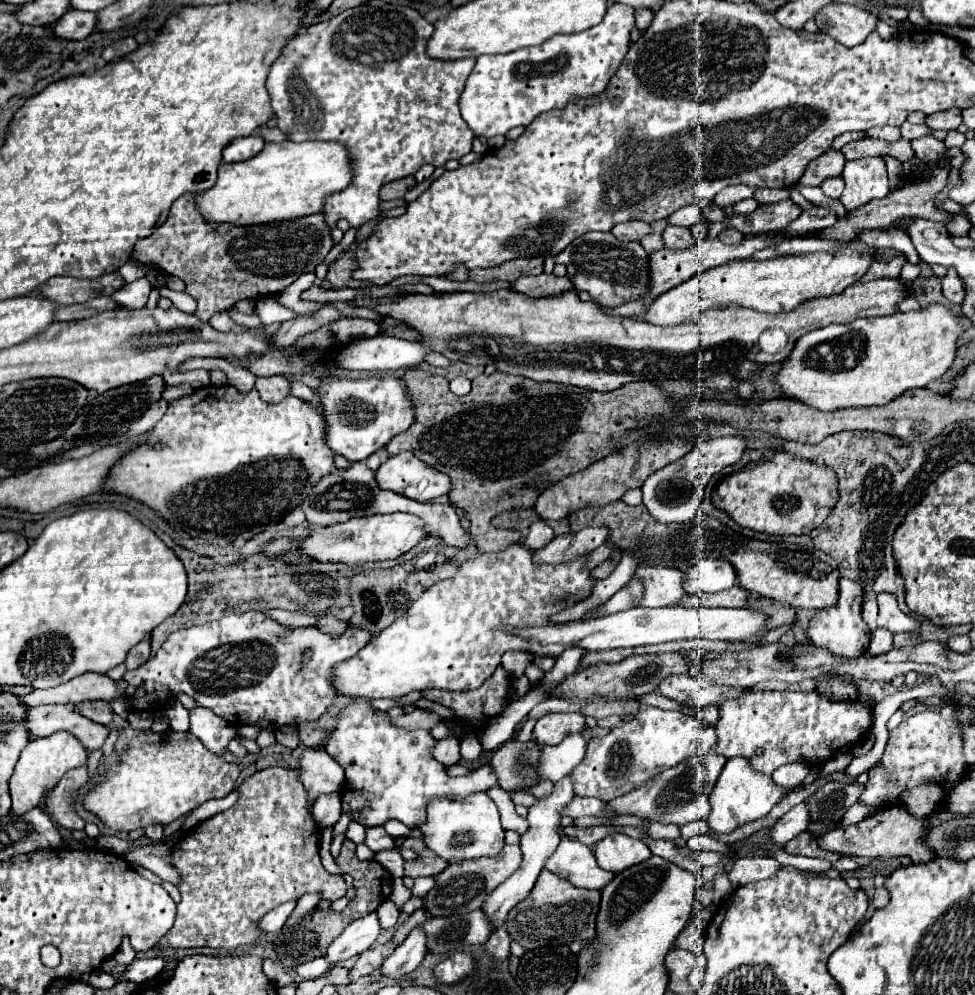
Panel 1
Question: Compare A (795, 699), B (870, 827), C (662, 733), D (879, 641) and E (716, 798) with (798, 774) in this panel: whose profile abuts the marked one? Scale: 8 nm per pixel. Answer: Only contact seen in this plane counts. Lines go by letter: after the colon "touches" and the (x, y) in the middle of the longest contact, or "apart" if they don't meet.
A: touches (790, 764)
B: apart
C: apart
D: apart
E: touches (776, 784)

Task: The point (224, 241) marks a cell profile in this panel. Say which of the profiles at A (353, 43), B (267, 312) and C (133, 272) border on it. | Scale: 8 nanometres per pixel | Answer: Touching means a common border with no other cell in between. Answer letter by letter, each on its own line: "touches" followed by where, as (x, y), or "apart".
A: touches (326, 222)
B: touches (265, 297)
C: touches (137, 261)

